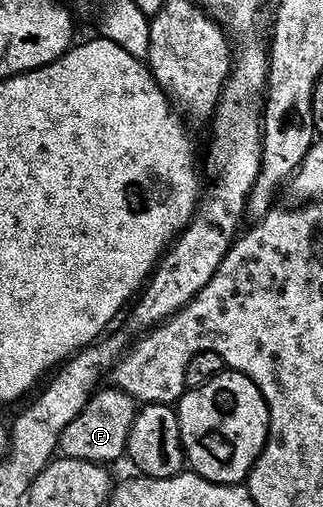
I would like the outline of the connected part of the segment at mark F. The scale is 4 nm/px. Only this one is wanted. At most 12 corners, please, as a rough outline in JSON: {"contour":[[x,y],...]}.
{"contour":[[97,392],[61,435],[60,454],[110,465],[126,454],[139,404]]}

